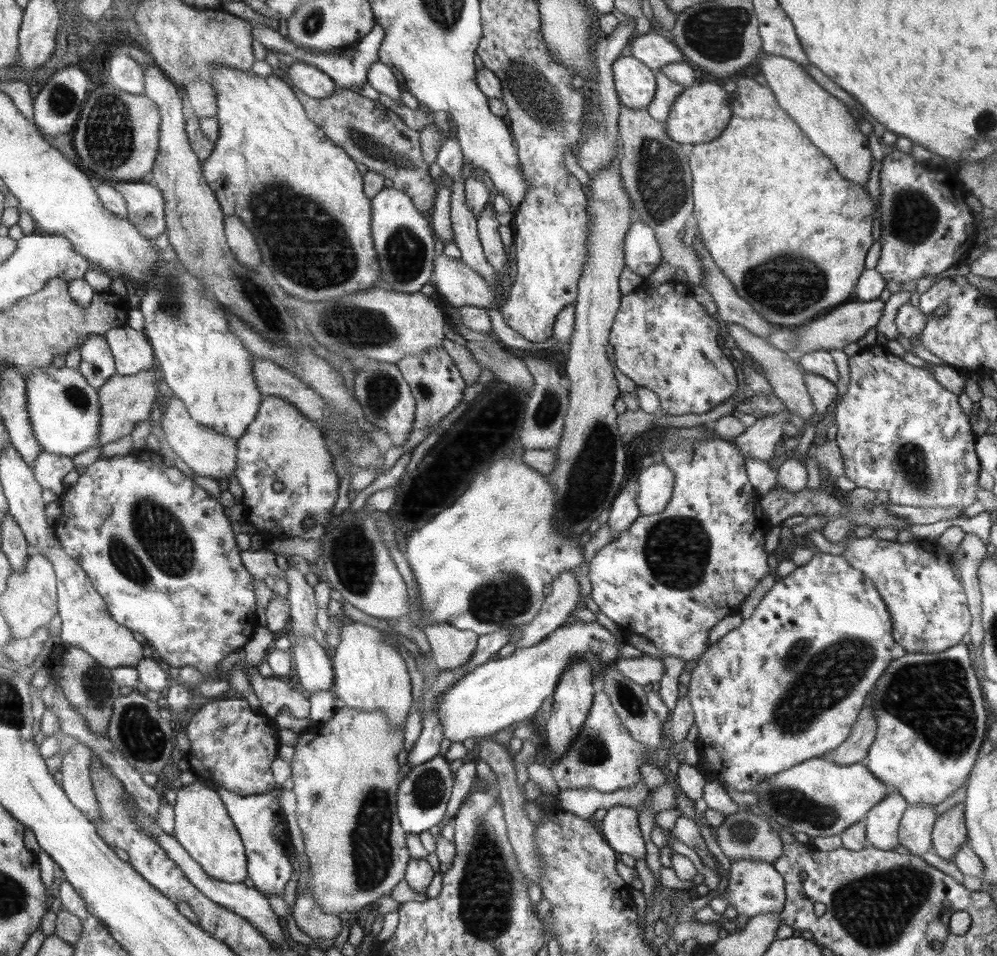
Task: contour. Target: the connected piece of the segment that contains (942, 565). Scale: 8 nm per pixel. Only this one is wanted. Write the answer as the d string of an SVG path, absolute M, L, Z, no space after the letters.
M853 527L849 530L846 541L846 549L842 556L850 563L850 566L861 570L881 594L882 600L888 607L894 640L907 652L942 652L946 648L956 646L969 632L971 627L971 612L967 605L967 596L960 580L956 579L952 570L952 558L941 550L934 542L913 540L906 543L898 543L896 540L879 540L874 536L856 538L851 537Z

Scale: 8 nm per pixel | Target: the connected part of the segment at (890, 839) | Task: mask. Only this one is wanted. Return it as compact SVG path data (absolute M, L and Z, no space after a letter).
M896 792L882 798L864 820L867 840L880 850L894 851L900 845L899 823L906 808L906 799Z

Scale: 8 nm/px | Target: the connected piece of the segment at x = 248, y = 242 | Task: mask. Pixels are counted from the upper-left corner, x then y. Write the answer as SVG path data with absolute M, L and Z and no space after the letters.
M234 215L225 216L224 226L228 246L236 260L244 267L262 270L260 249L242 219Z

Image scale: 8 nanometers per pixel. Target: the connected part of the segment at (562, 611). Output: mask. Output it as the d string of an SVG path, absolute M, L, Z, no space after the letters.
M561 572L551 584L550 594L545 596L536 618L521 629L522 639L515 643L516 648L534 646L565 624L577 608L580 593L580 585L574 573Z

